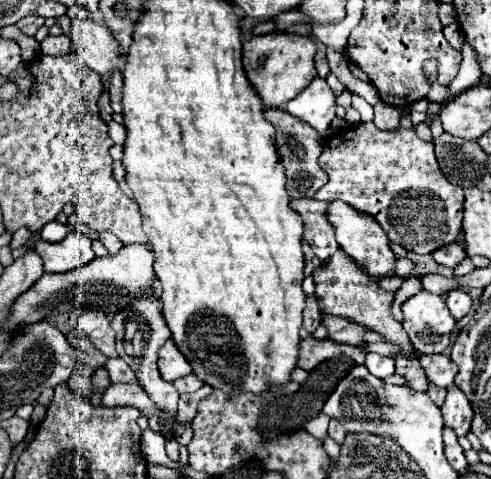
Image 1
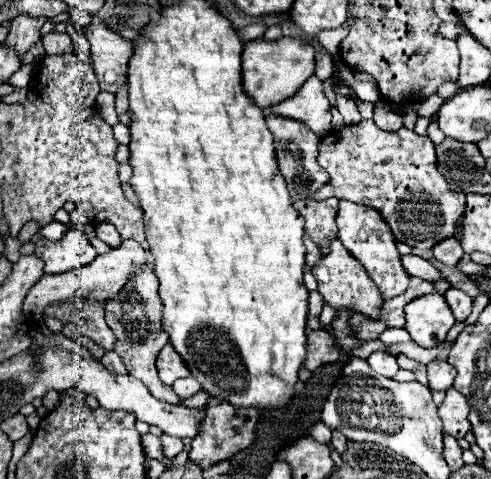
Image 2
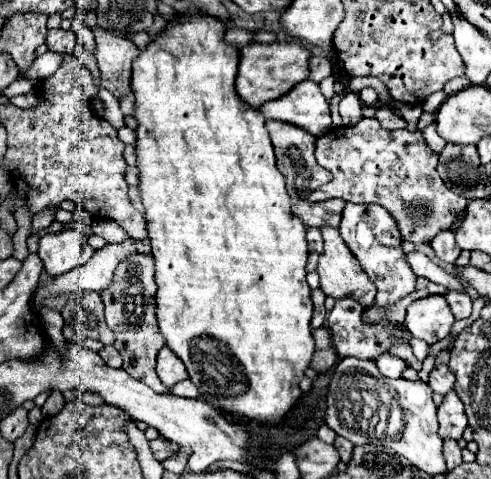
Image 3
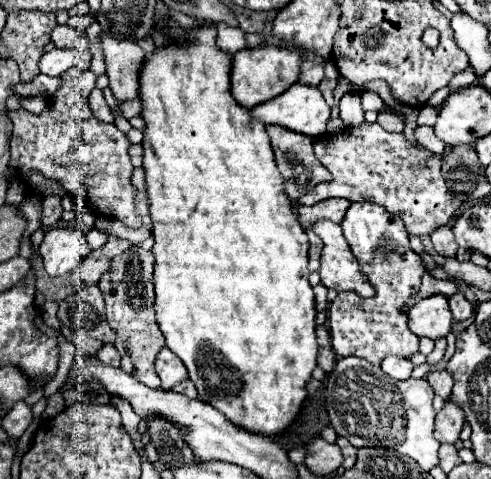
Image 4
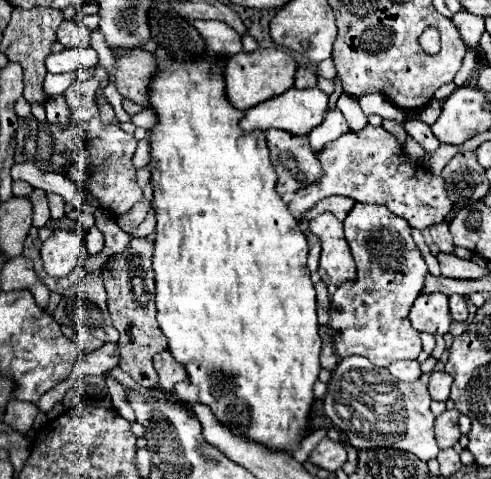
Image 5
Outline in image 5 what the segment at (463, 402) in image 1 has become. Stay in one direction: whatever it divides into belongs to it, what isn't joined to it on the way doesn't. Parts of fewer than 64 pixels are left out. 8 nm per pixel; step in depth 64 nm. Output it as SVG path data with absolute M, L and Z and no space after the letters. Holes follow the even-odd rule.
M456 408L442 412L436 418L436 442L440 450L452 448L460 440L460 430L458 430L458 416L460 412Z

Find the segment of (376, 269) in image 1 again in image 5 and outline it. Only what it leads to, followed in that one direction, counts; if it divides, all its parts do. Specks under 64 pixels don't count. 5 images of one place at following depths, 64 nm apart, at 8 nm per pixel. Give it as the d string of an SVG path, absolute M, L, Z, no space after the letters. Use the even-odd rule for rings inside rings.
M356 204L344 220L344 236L356 260L356 280L338 286L330 304L330 332L340 358L364 356L388 368L398 360L418 358L420 334L410 326L408 312L424 288L428 266L412 240L412 228L384 206Z

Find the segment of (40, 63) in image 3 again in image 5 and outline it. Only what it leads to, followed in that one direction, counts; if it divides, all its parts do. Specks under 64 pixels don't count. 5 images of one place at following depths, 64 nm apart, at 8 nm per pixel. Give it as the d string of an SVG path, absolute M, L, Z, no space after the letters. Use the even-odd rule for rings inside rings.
M66 48L64 52L52 54L46 60L46 68L52 74L60 74L60 72L74 72L74 70L82 70L82 68L90 68L98 62L98 54L94 48Z

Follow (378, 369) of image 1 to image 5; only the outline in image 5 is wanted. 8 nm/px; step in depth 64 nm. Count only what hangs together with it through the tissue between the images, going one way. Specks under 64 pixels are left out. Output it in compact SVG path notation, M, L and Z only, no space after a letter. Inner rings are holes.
M404 360L404 362L390 364L388 370L392 372L394 378L398 378L402 382L414 382L414 380L422 378L422 370L420 370L420 362L418 360Z

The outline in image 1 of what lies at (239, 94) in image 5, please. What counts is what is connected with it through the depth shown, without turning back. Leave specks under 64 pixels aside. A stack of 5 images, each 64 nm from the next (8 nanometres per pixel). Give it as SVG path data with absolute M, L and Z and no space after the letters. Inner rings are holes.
M266 34L266 36L254 36L244 42L244 72L252 88L262 100L262 106L282 108L288 100L298 96L300 90L304 90L310 80L316 76L314 68L314 54L316 44L310 38L298 36L298 34Z

